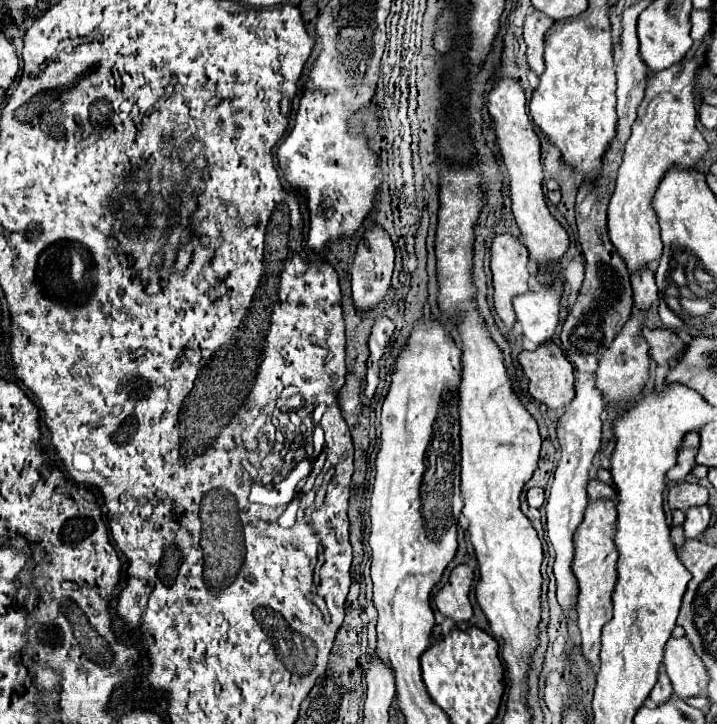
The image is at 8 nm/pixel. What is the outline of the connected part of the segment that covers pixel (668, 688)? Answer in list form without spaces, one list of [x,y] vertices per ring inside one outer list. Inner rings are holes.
[[[664,666],[658,670],[658,682],[656,682],[656,686],[652,688],[652,692],[650,692],[650,700],[654,702],[654,704],[662,704],[662,702],[666,702],[668,700],[668,696],[672,696],[672,684],[670,684],[670,680],[668,680],[668,674],[664,672]]]

